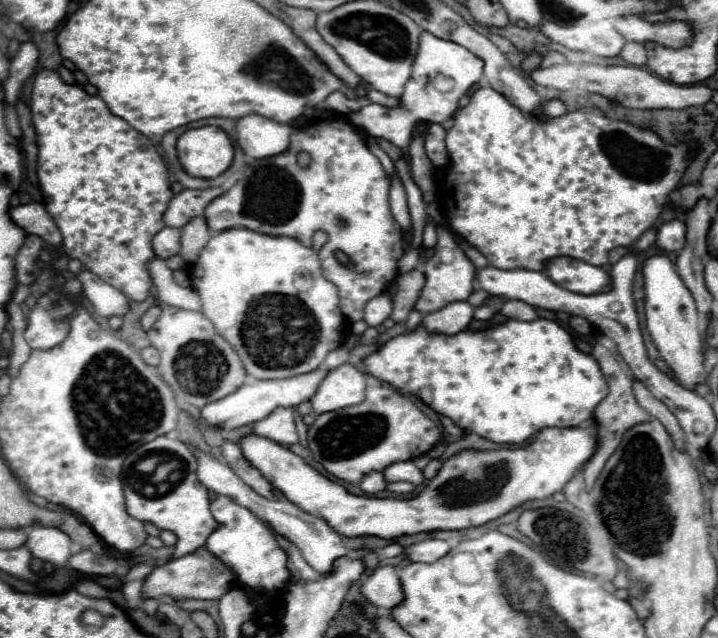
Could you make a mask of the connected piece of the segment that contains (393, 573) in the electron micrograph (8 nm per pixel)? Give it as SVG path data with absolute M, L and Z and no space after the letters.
M378 566L370 576L366 576L360 592L370 604L382 606L386 610L398 606L404 598L404 592L400 590L398 570L392 566Z

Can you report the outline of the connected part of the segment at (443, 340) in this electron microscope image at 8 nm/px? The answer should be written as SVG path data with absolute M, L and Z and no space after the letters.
M536 318L532 322L508 320L484 332L464 330L454 336L428 334L424 326L418 326L380 346L362 362L362 370L402 392L416 394L438 414L452 418L462 430L498 444L522 444L548 426L582 426L592 418L594 408L608 394L608 384L604 382L596 360L590 354L580 352L570 334L554 320L546 318Z

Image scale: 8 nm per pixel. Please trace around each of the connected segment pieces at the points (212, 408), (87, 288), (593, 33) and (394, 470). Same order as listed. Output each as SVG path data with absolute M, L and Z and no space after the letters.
M312 370L308 374L296 376L296 378L286 378L286 380L258 380L252 384L244 384L240 386L236 392L228 394L228 398L220 398L220 402L210 402L208 406L204 406L200 410L200 420L208 426L216 426L216 428L224 428L224 430L232 430L232 428L240 428L246 424L254 424L260 418L266 418L272 410L282 408L282 406L298 406L300 402L310 400L322 378L326 376L326 370Z
M82 270L78 274L78 280L82 282L82 292L84 296L92 302L94 310L104 316L124 316L128 312L128 298L116 290L114 286L110 286L108 282L104 282L102 278L94 276L90 270Z
M610 20L576 26L558 26L554 22L542 22L536 28L550 40L570 50L592 52L598 56L618 56L622 46L626 44L624 36L614 28Z
M394 462L384 470L384 480L386 482L412 482L412 484L422 484L424 478L418 478L420 470L412 462Z

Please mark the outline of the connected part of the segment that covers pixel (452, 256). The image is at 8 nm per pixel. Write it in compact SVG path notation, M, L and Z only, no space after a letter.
M436 228L438 230L438 244L434 250L434 256L430 260L426 260L424 264L424 274L426 274L426 286L416 302L416 310L418 312L436 312L440 308L444 308L450 302L458 302L458 300L466 300L472 290L474 290L474 280L476 280L476 268L470 262L470 258L464 254L464 250L456 244L456 240L452 238L452 234L444 228Z

